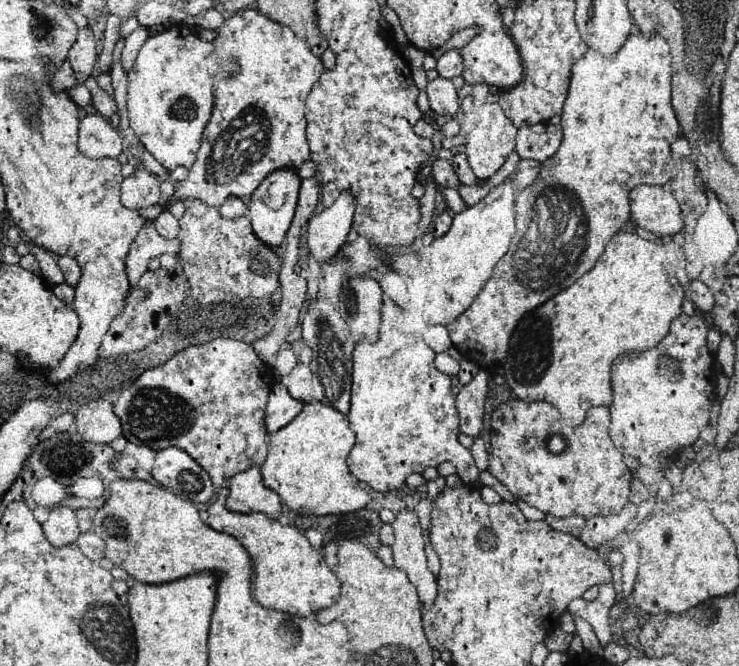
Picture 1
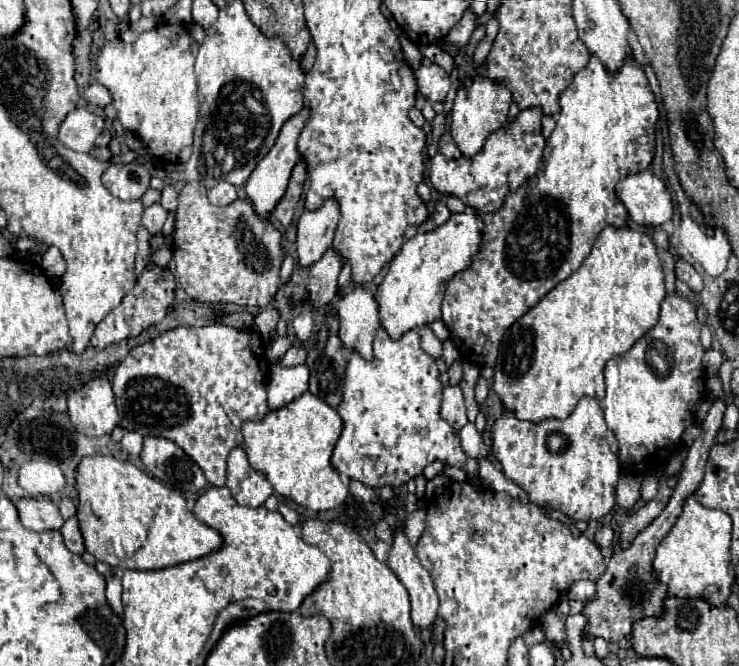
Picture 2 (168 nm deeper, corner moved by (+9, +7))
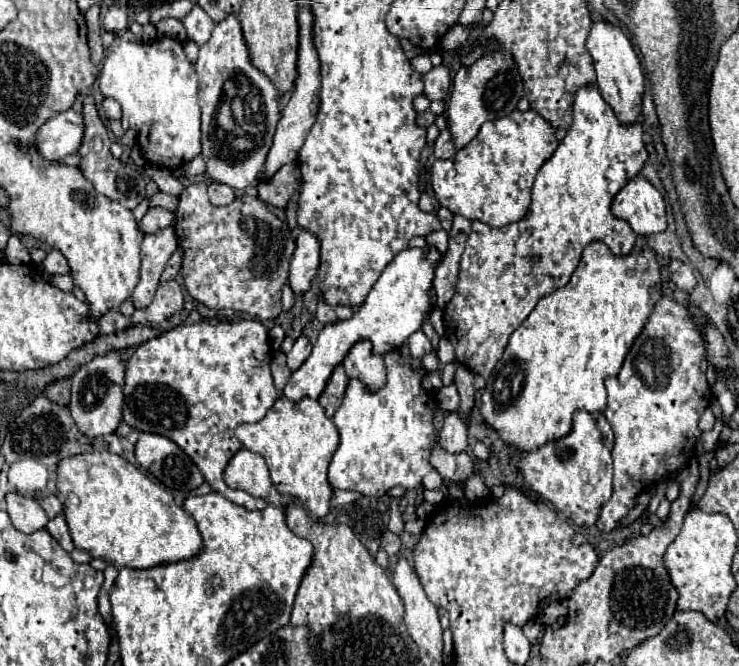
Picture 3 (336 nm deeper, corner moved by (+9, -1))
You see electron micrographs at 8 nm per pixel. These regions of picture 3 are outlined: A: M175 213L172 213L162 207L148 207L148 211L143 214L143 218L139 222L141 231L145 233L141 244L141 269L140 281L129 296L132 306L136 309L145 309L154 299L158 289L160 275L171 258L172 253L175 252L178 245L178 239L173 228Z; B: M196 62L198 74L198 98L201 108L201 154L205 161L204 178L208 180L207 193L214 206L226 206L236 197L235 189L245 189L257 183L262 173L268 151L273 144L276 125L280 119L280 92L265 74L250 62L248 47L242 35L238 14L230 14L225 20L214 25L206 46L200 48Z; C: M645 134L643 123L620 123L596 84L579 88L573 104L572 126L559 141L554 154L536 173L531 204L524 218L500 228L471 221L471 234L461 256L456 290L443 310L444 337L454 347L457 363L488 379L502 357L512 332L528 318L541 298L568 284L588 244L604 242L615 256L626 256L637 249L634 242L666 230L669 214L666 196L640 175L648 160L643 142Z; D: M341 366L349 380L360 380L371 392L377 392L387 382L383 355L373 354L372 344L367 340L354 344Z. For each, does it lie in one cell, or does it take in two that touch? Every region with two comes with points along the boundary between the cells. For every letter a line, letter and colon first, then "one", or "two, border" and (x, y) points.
A: two, border (172, 225), (167, 225), (145, 234)
B: two, border (208, 182), (211, 180), (219, 181), (230, 185), (234, 189)
C: two, border (639, 175), (634, 175), (615, 194), (610, 204), (610, 210), (628, 224), (638, 239)
D: one

